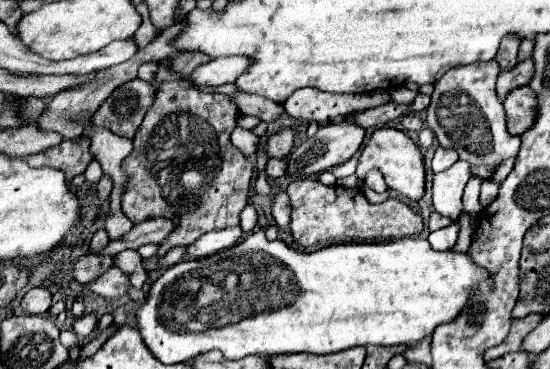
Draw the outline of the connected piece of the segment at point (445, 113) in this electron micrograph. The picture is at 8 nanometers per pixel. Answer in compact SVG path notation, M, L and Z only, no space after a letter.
M495 60L491 62L477 62L477 64L467 64L467 66L457 66L445 72L445 76L435 82L435 92L431 94L431 104L427 108L427 124L433 130L435 138L443 148L453 148L457 150L459 158L469 162L469 164L501 164L505 158L517 156L521 148L521 138L511 136L505 126L505 110L503 104L497 100L495 94L495 80L499 74L499 66Z

